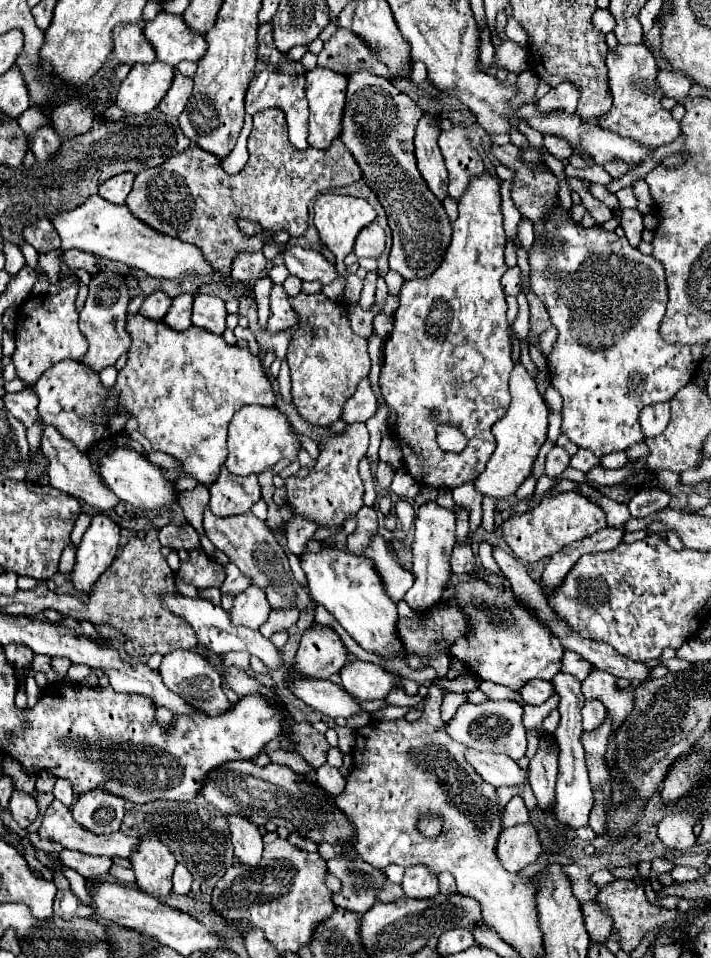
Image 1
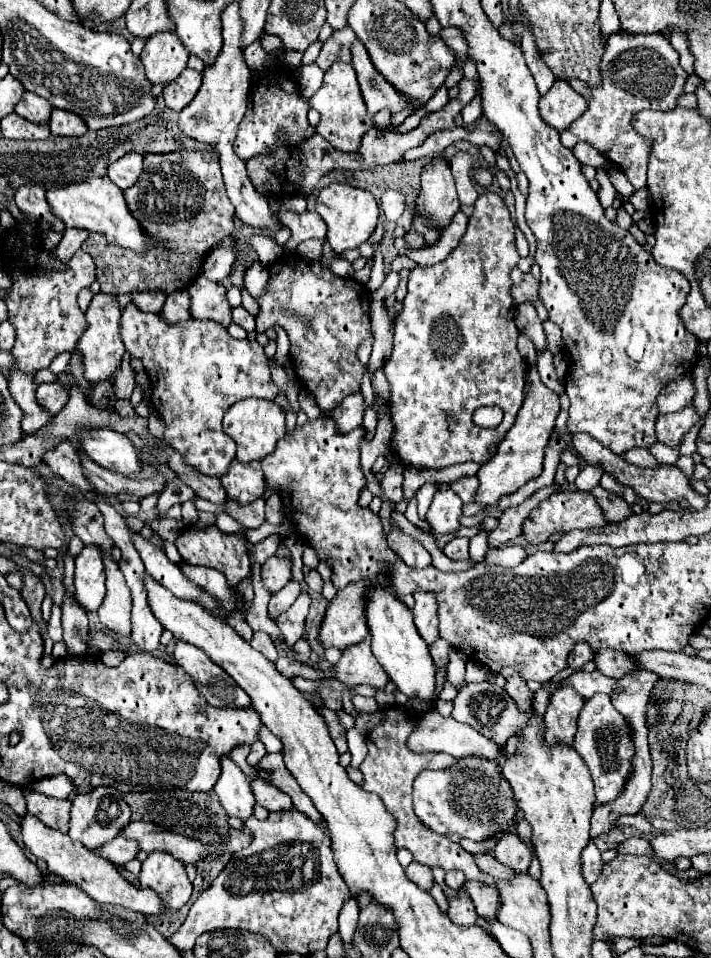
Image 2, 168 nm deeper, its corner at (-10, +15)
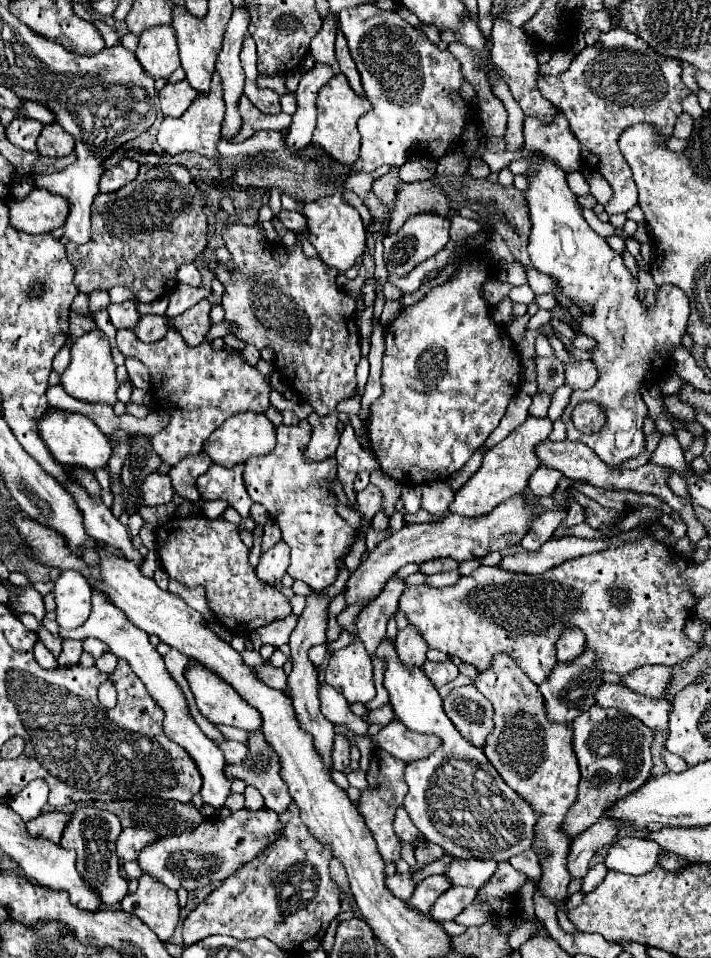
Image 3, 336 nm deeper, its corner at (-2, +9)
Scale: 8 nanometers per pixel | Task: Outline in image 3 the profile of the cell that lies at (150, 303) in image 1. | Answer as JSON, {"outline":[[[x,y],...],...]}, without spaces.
{"outline":[[[125,301],[121,305],[109,305],[107,311],[115,329],[133,329],[139,321],[139,313],[133,301]]]}

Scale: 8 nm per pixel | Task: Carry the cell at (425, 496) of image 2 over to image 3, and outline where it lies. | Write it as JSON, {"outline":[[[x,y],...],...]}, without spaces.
{"outline":[[[405,485],[401,491],[401,501],[409,513],[417,513],[421,507],[421,489],[419,485]]]}

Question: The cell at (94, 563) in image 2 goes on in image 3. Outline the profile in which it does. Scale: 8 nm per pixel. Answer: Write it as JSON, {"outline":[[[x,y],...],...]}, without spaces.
{"outline":[[[63,571],[55,581],[53,597],[57,603],[57,623],[63,629],[77,629],[89,617],[91,587],[77,571]]]}

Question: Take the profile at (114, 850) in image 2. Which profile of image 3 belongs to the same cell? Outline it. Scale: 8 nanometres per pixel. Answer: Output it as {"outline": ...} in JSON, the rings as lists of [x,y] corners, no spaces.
{"outline":[[[129,827],[123,829],[119,839],[117,839],[117,855],[123,861],[135,861],[139,851],[143,847],[147,847],[149,843],[153,843],[159,835],[155,831],[149,829],[139,829],[139,827]]]}

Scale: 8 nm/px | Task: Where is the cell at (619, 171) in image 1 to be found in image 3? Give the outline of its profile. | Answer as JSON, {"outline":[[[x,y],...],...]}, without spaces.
{"outline":[[[627,33],[623,41],[609,49],[601,45],[599,35],[597,45],[587,45],[577,53],[565,73],[557,77],[539,77],[537,83],[541,95],[549,93],[549,101],[565,113],[569,127],[581,145],[585,163],[609,181],[613,197],[605,211],[609,215],[627,213],[637,205],[637,187],[631,169],[619,151],[619,135],[635,123],[653,123],[663,143],[673,135],[673,125],[683,111],[681,101],[691,93],[681,81],[681,63],[655,53],[633,33]]]}

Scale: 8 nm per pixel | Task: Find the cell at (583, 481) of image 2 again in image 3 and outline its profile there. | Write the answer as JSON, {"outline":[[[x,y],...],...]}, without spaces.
{"outline":[[[571,503],[571,507],[569,507],[569,511],[567,511],[567,517],[561,521],[561,525],[565,527],[565,529],[569,529],[569,527],[573,527],[573,525],[579,525],[579,523],[583,523],[583,509],[581,509],[581,505],[577,503]]]}

